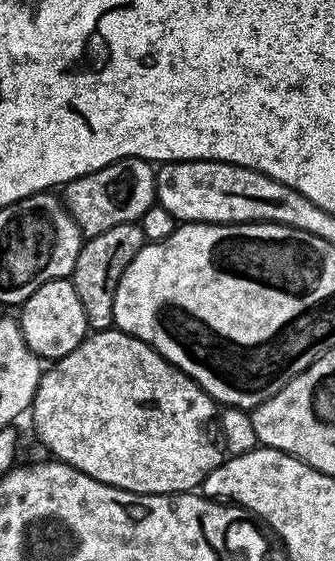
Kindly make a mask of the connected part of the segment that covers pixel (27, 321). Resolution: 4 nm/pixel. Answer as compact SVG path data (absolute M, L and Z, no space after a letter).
M71 278L55 279L42 285L19 308L18 322L22 337L31 351L44 361L66 357L89 334L86 313L82 313L82 301L74 293Z

